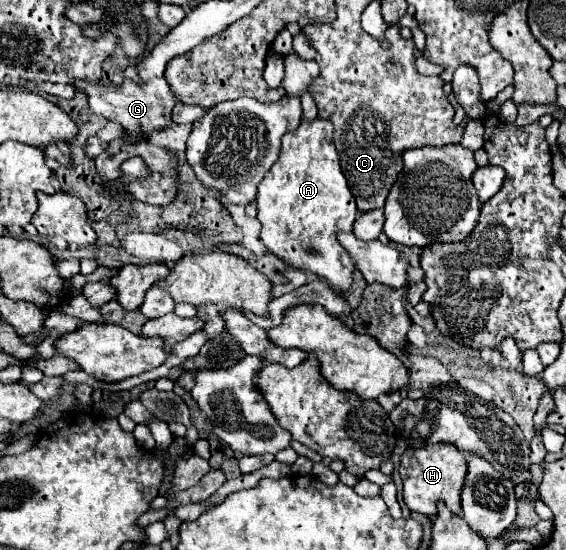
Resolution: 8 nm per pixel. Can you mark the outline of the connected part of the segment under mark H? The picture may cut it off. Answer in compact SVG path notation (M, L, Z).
M438 443L426 449L404 451L400 461L400 477L404 481L404 501L410 511L434 517L436 503L444 501L452 513L460 511L460 491L464 485L464 475L468 471L468 457L466 453L458 451L448 443Z

